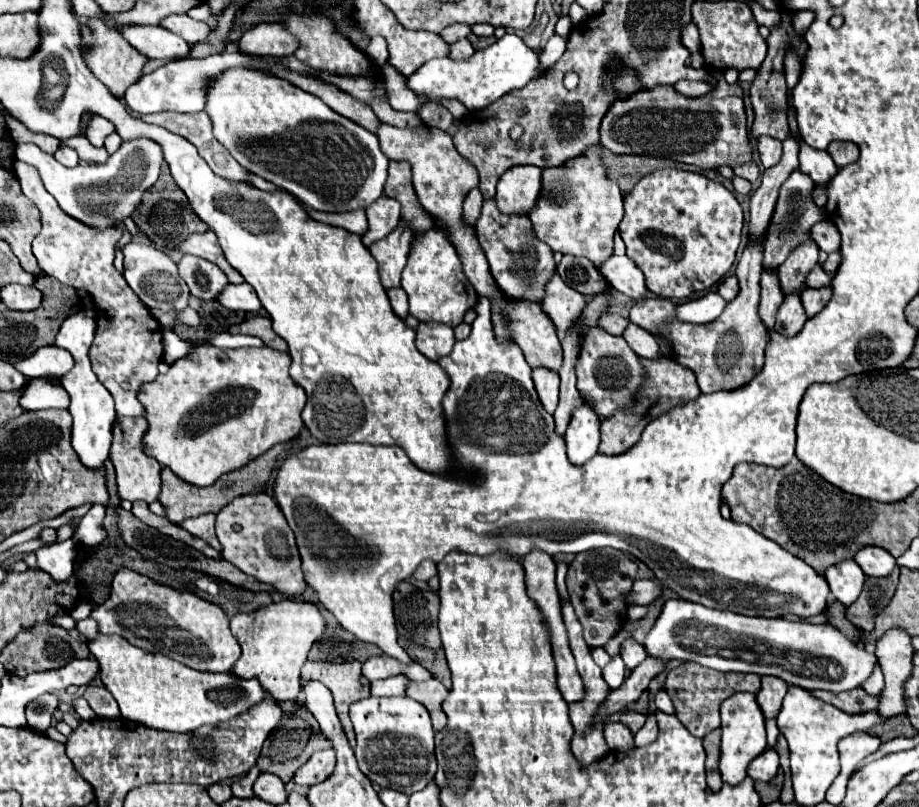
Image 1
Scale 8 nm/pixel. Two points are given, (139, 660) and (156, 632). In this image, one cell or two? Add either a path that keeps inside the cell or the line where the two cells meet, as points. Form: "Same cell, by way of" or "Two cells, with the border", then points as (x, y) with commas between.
Two cells, with the border (98, 632), (105, 635), (115, 634), (121, 636), (135, 647), (166, 655), (197, 671), (211, 673), (226, 672)

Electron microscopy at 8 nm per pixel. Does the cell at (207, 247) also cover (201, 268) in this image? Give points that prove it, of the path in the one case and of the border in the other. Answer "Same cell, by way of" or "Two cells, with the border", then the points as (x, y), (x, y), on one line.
Two cells, with the border (179, 255), (196, 255), (211, 261), (211, 263), (215, 263), (215, 265), (218, 265), (223, 270), (230, 284)

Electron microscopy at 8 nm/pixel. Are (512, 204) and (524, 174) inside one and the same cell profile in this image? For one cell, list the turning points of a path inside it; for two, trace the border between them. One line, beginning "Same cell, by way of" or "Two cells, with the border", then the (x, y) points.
Same cell, by way of (511, 200)

